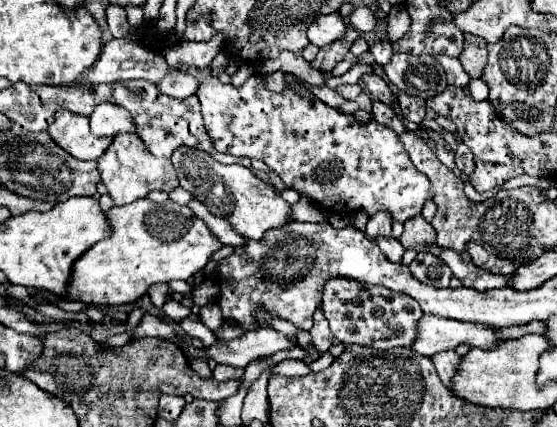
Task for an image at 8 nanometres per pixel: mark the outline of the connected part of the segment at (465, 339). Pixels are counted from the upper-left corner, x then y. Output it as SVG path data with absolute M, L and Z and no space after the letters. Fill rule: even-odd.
M425 314L419 320L417 328L419 338L411 348L421 356L439 354L443 350L455 350L459 344L491 350L505 340L491 326L487 328L483 324L465 324L459 320L447 320L431 314Z

